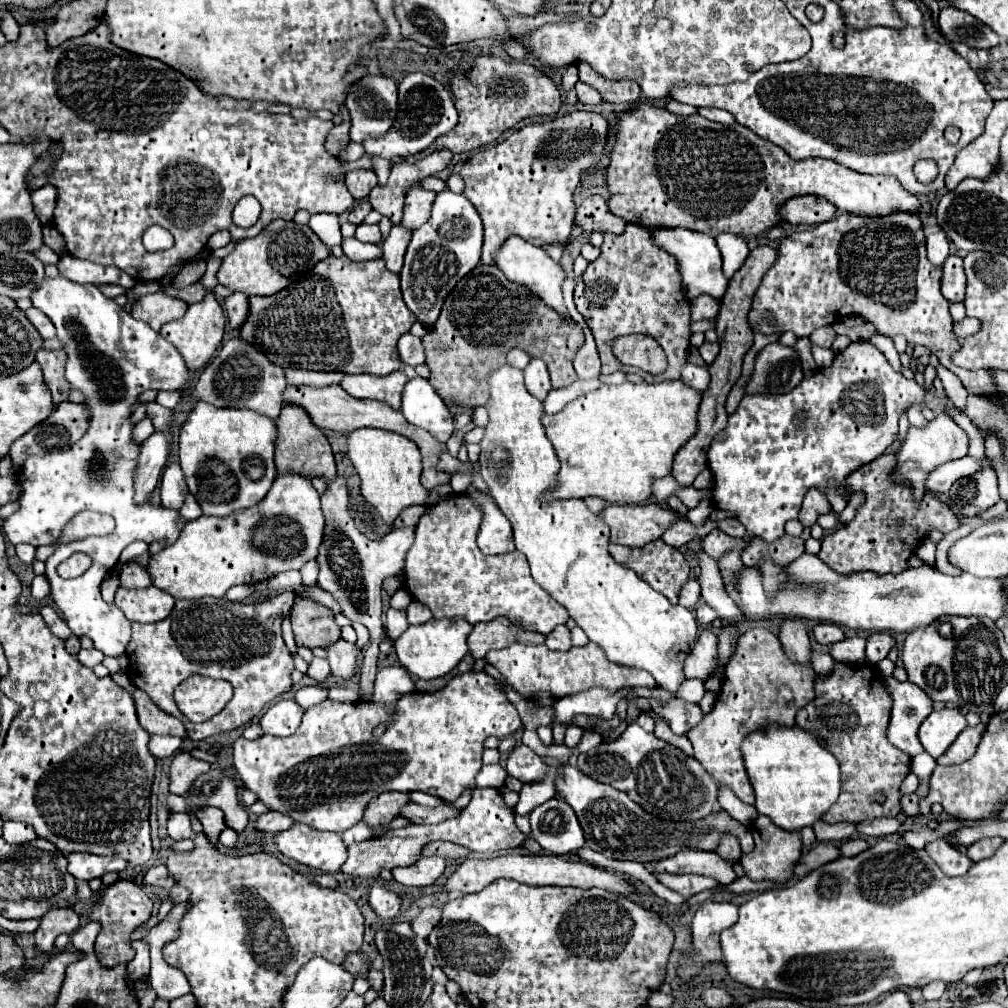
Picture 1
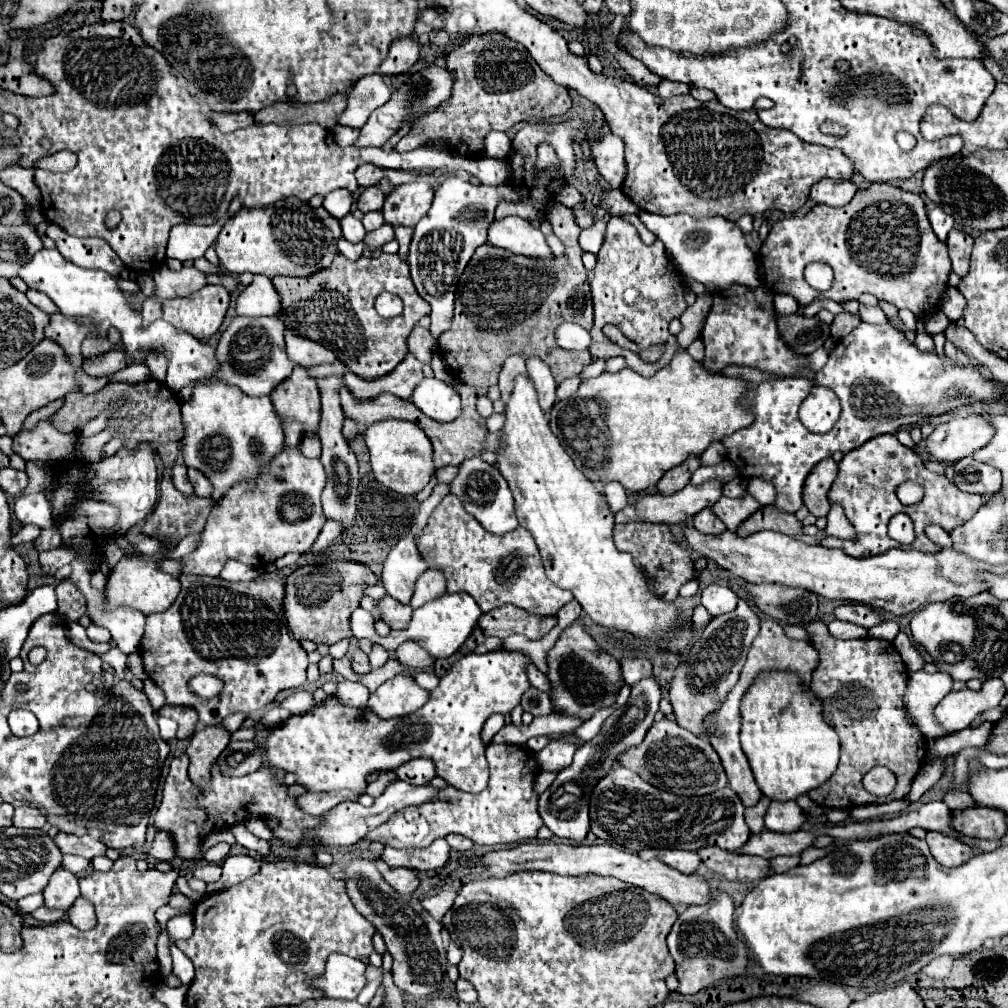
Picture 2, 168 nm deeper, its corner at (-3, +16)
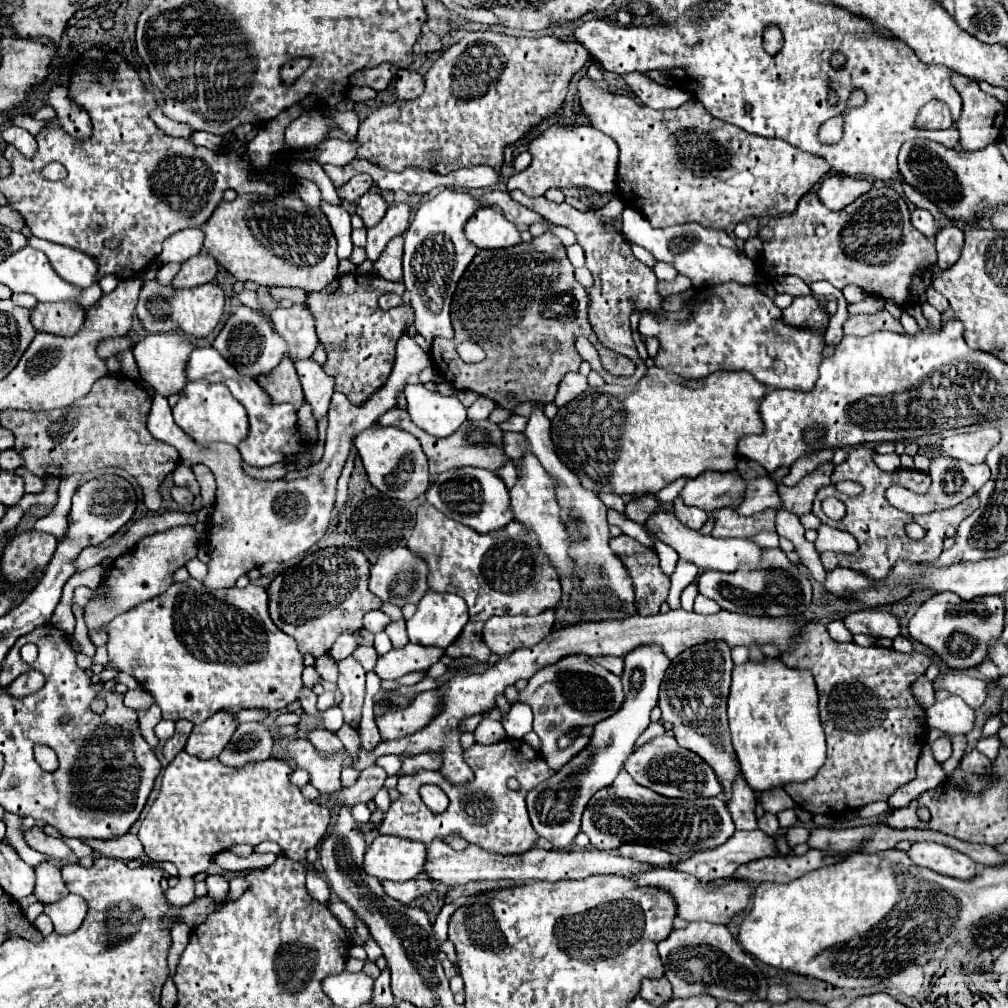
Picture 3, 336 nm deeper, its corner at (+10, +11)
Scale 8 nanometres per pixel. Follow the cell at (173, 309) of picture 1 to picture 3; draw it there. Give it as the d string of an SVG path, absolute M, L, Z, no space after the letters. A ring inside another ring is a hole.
M197 255L181 265L181 271L171 281L173 289L189 289L209 283L217 275L217 263L211 255Z

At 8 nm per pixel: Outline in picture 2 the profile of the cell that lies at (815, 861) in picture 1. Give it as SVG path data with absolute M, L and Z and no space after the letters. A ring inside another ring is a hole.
M762 828L760 834L752 834L750 840L736 852L762 856L768 860L776 856L794 856L810 848L814 838L816 836L812 832L804 832L804 830L792 832L792 834L778 834L778 832L770 832L768 828Z

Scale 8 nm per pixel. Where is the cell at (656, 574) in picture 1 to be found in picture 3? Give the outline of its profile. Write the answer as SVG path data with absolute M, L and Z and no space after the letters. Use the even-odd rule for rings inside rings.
M627 535L611 537L609 545L611 551L621 559L633 581L637 613L657 613L661 603L665 603L669 591L669 577L661 571L657 553Z

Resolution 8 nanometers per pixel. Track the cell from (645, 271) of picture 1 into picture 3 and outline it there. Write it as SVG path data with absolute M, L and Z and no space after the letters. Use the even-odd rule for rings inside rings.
M511 191L509 193L513 201L525 205L527 209L539 213L541 217L545 217L549 223L559 223L567 229L571 229L577 237L577 243L583 247L585 251L585 267L591 271L593 275L593 287L587 289L589 293L589 323L591 323L591 329L595 331L595 335L599 337L599 341L607 347L607 349L613 349L615 353L621 353L625 357L629 357L635 365L637 365L637 371L635 375L631 377L615 377L611 375L609 371L603 369L601 365L601 359L593 347L591 341L587 341L585 337L577 339L575 341L575 349L577 353L589 361L591 369L595 369L597 373L601 373L601 377L605 379L605 383L617 383L617 385L635 385L639 383L639 379L647 373L647 365L645 361L639 357L637 349L635 349L635 341L631 337L631 327L629 327L629 319L635 311L651 311L651 313L659 313L663 311L661 309L661 295L657 291L657 277L653 273L651 267L647 267L645 263L641 263L629 249L629 243L627 239L621 235L621 233L607 233L601 229L603 225L603 217L599 211L579 211L567 203L551 203L547 201L545 197L527 197L525 193L521 191Z

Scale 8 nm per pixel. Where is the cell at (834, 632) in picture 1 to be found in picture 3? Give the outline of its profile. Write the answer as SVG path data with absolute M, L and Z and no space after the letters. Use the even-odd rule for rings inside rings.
M855 611L843 617L843 623L853 635L865 633L871 637L889 637L889 639L895 639L899 635L897 617L885 611Z

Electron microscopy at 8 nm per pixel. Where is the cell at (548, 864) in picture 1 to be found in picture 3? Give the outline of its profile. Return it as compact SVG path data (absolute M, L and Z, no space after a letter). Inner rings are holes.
M653 867L653 869L641 871L641 873L631 873L625 877L635 881L639 887L659 887L659 889L671 893L675 907L677 907L677 915L685 921L709 921L709 923L725 925L731 921L731 917L737 911L745 909L749 903L749 885L745 881L729 881L719 887L719 885L711 885L711 883L701 883L701 881L697 881L697 877L683 873L675 867L667 867L667 869Z

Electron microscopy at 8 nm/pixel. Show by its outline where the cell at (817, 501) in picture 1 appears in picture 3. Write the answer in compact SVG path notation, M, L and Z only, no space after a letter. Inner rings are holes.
M823 463L821 467L817 467L813 473L805 475L801 479L799 485L795 487L785 487L779 485L779 497L783 501L783 505L795 513L795 515L807 515L811 513L811 503L815 493L831 483L831 473L833 473L833 465L831 463Z

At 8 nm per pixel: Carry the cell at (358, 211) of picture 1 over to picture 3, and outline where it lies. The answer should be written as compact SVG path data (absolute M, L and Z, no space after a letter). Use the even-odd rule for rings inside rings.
M369 191L357 201L357 209L355 211L363 219L365 227L375 227L383 219L383 215L387 211L387 203L383 201L381 195Z

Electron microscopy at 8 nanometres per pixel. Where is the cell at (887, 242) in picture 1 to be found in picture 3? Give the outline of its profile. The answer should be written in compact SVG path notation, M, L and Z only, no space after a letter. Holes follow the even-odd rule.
M873 187L869 193L857 197L851 205L847 205L843 211L829 211L823 207L817 199L817 195L807 193L795 213L775 217L767 225L773 231L773 239L763 241L761 251L761 271L769 277L783 277L783 275L795 275L801 277L807 285L815 281L829 281L833 287L843 289L847 285L861 287L867 295L891 299L899 307L907 307L907 299L911 295L911 281L917 271L927 269L935 265L937 253L935 243L927 239L923 233L919 233L909 219L909 207L901 195L897 195L891 187Z

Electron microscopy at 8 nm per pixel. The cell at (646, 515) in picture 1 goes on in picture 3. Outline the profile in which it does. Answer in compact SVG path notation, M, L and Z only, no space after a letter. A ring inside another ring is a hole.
M705 471L695 479L689 479L681 489L679 497L685 505L705 509L707 513L719 507L733 507L735 497L741 499L745 491L745 481L737 471Z

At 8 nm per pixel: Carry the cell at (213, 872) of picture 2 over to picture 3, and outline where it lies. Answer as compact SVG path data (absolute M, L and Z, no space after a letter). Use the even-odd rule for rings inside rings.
M207 875L205 883L207 883L207 889L209 889L207 895L213 897L215 901L221 901L221 899L227 897L227 893L229 893L229 883L227 883L225 877L221 877L221 875Z

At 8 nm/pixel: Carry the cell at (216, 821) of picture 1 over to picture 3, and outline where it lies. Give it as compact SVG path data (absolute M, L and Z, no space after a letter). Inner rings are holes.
M223 711L215 713L215 717L209 717L205 723L193 727L185 751L199 759L217 757L231 739L235 729L237 723L233 721L233 715L227 715Z

